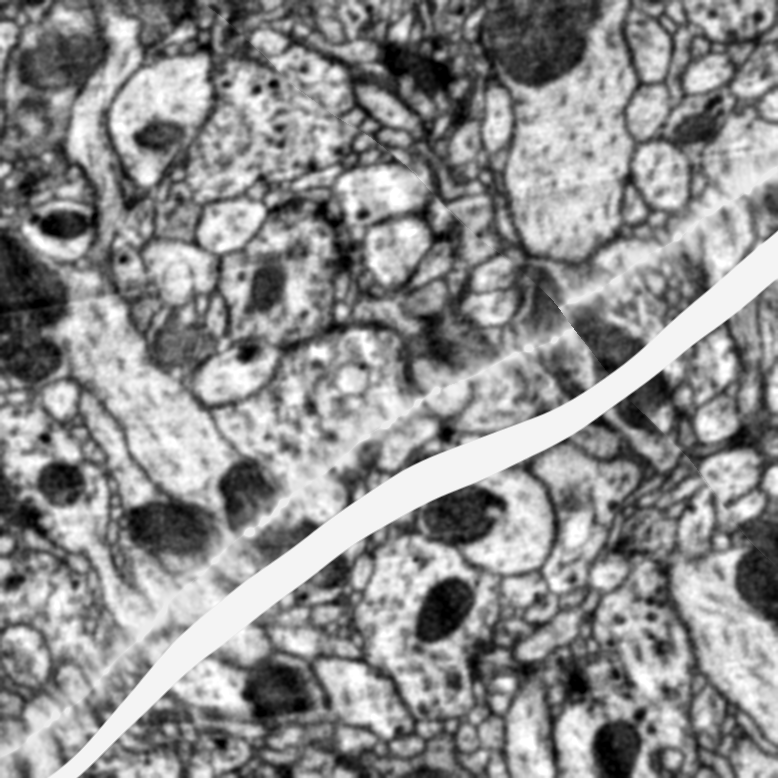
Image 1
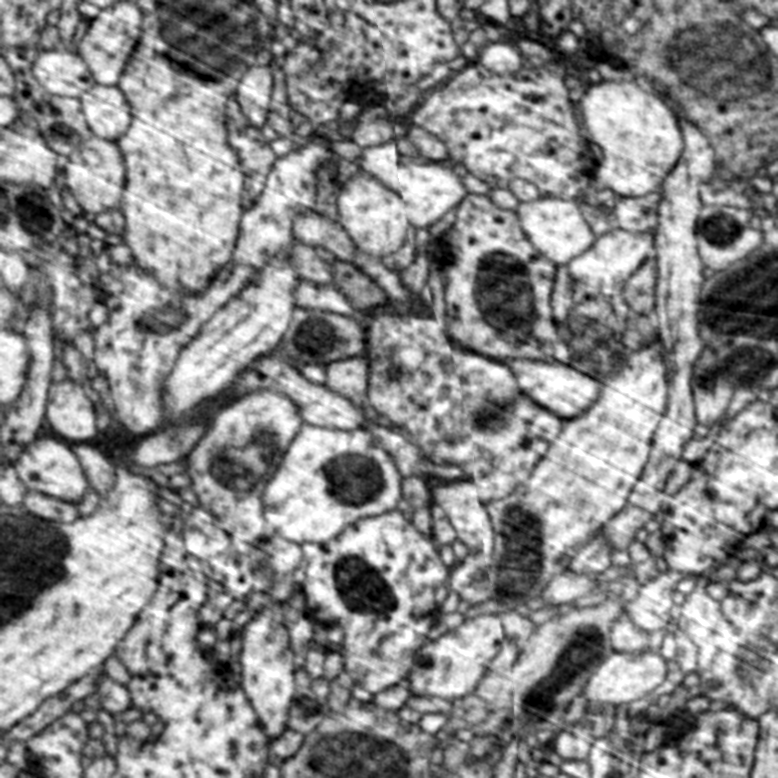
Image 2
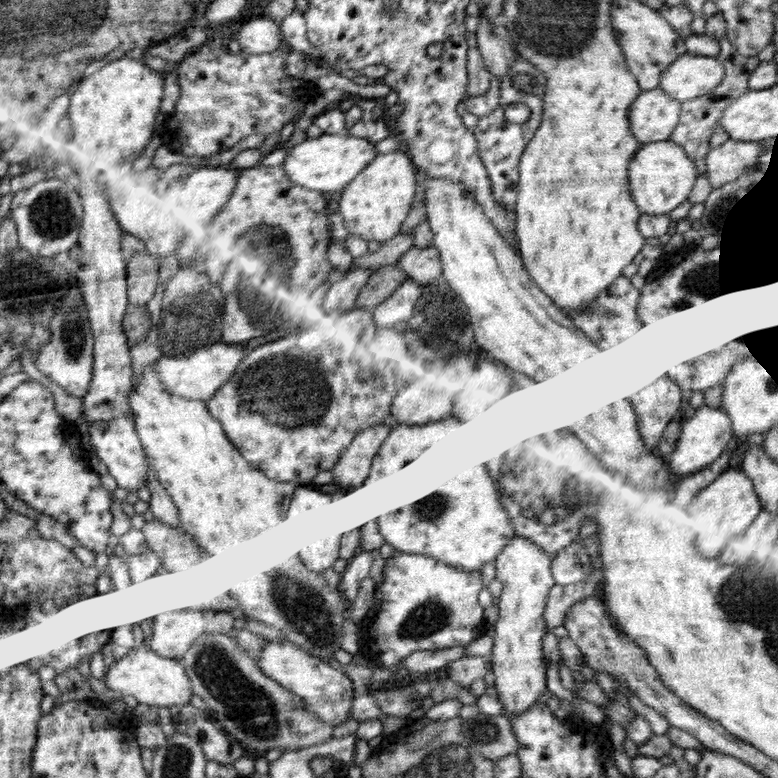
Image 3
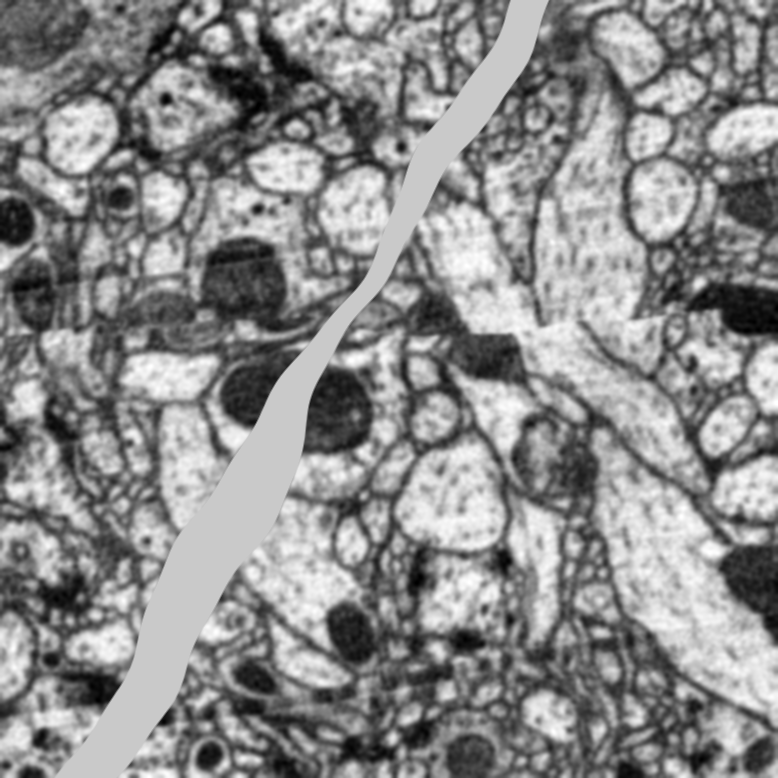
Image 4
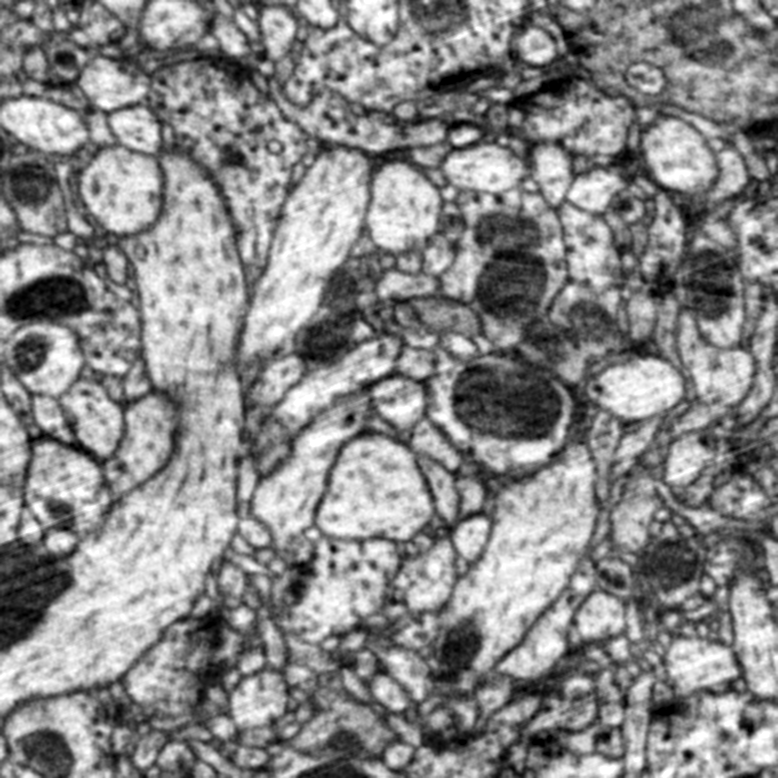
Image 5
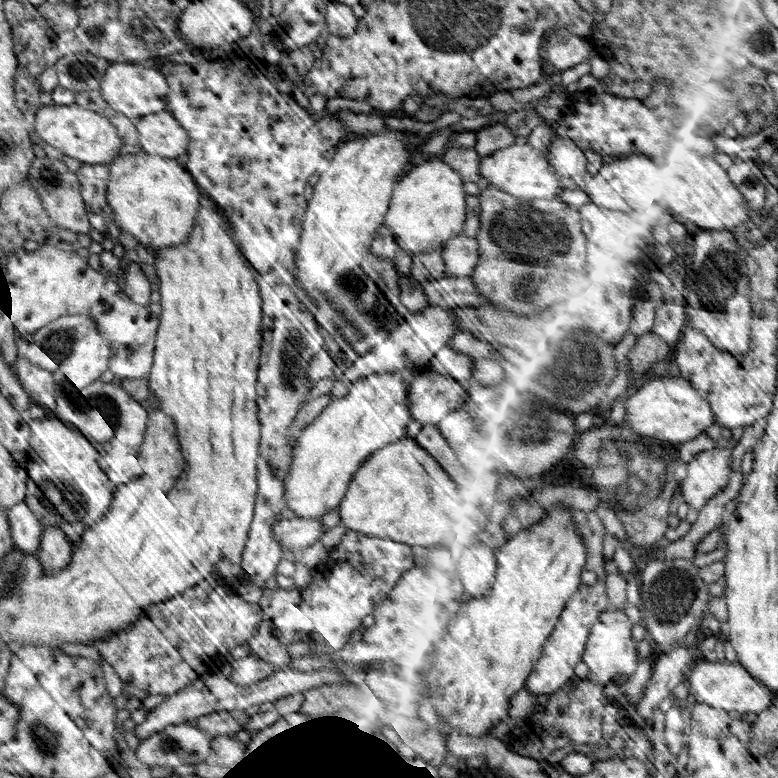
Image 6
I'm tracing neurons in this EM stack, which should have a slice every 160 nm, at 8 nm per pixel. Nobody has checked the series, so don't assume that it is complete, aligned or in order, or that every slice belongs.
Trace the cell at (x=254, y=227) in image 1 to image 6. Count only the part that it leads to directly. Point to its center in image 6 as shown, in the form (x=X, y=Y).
(x=632, y=181)

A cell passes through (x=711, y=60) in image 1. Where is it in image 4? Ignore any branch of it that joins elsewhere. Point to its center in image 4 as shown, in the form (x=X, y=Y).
(x=677, y=91)

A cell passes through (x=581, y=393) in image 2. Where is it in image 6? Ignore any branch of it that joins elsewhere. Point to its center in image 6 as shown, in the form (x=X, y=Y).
(x=665, y=410)

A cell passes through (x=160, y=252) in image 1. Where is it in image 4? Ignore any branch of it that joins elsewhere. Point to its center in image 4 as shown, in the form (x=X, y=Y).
(x=71, y=195)

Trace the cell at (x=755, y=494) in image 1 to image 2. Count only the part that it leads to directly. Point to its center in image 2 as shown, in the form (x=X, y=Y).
(x=55, y=510)

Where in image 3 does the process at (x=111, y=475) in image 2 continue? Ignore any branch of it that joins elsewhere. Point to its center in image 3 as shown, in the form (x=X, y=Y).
(x=691, y=486)

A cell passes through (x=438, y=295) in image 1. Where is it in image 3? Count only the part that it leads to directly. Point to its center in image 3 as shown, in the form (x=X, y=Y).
(x=383, y=282)

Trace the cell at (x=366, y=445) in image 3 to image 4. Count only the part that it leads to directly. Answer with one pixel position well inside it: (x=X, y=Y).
(x=388, y=477)

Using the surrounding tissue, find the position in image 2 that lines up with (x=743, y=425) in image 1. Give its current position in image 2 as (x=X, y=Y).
(x=36, y=420)

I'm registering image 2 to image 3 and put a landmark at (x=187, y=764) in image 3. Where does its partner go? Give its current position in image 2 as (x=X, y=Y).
(x=606, y=757)

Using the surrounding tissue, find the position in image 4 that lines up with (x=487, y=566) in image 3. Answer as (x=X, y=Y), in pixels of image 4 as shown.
(x=508, y=556)

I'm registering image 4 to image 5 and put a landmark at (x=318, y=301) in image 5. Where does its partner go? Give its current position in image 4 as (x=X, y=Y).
(x=453, y=310)

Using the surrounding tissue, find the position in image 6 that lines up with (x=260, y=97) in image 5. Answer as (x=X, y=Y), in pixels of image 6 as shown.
(x=274, y=101)

